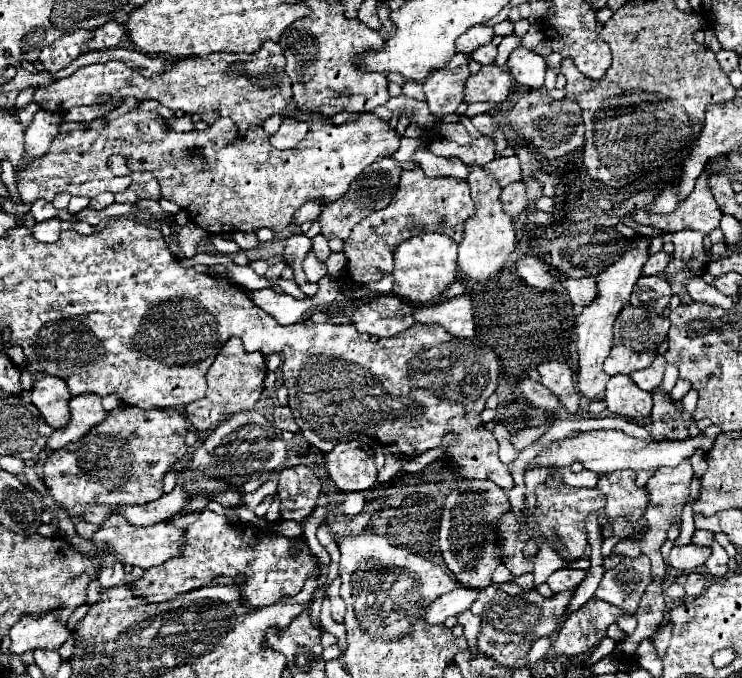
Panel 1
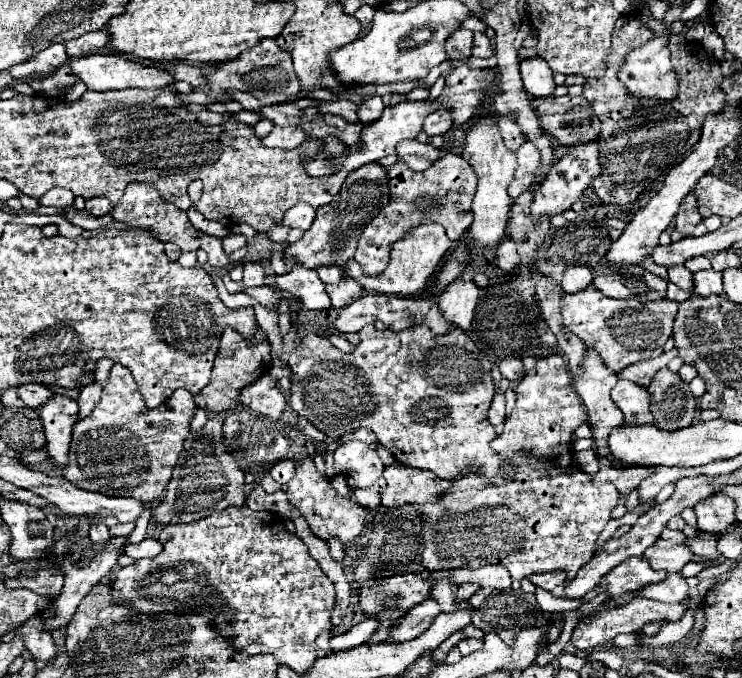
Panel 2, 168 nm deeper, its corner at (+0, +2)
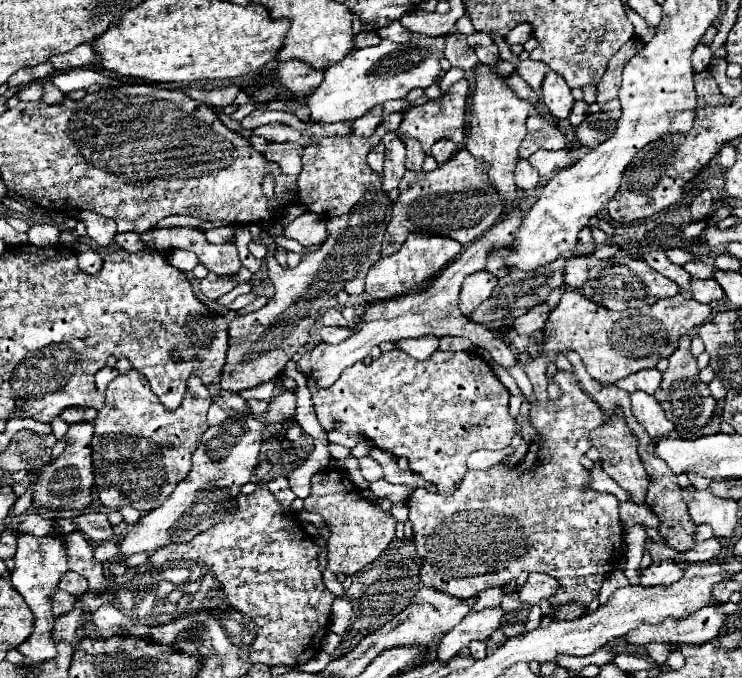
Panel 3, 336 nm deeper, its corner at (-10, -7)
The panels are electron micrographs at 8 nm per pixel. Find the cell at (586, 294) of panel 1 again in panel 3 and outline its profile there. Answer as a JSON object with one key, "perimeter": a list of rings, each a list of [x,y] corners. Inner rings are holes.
{"perimeter":[[[570,257],[564,265],[564,283],[568,289],[576,289],[584,285],[588,279],[588,265],[586,257]]]}

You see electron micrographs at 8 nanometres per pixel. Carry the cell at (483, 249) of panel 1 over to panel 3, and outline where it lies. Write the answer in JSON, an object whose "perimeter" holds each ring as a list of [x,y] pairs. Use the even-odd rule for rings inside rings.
{"perimeter":[[[478,63],[474,67],[474,93],[470,97],[470,111],[468,111],[468,139],[466,149],[474,155],[484,159],[490,165],[490,181],[498,189],[498,195],[506,199],[506,207],[510,209],[516,199],[516,183],[514,183],[514,169],[518,157],[518,147],[526,135],[526,117],[532,113],[532,103],[518,99],[518,95],[506,85],[506,77],[498,75],[496,67]]]}

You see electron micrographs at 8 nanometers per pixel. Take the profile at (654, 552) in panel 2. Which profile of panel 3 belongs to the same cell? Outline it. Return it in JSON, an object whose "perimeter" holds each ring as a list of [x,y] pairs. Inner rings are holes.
{"perimeter":[[[662,561],[660,565],[650,565],[648,569],[642,571],[640,585],[644,587],[654,587],[654,585],[672,585],[684,575],[682,567],[676,565],[674,561]]]}

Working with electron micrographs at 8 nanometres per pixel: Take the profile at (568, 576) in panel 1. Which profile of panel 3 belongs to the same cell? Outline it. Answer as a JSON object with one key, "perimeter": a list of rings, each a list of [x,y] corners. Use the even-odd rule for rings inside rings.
{"perimeter":[[[530,573],[526,583],[518,589],[520,601],[526,605],[538,605],[542,599],[548,599],[558,589],[558,581],[552,581],[552,577],[544,573]]]}

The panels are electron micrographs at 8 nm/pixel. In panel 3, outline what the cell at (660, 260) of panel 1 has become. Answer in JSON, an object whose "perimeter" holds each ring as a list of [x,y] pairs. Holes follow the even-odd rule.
{"perimeter":[[[668,249],[666,251],[666,257],[672,261],[672,263],[676,263],[676,265],[684,265],[684,263],[688,263],[688,261],[692,261],[694,259],[694,255],[692,253],[688,253],[686,249]]]}

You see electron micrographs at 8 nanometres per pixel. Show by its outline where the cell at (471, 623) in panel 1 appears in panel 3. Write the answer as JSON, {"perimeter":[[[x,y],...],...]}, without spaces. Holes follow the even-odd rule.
{"perimeter":[[[558,371],[554,381],[560,385],[562,389],[562,397],[558,401],[548,401],[548,405],[540,405],[540,403],[534,403],[532,405],[532,423],[534,427],[538,429],[538,435],[536,435],[536,441],[532,441],[530,445],[530,451],[526,453],[524,461],[518,465],[518,467],[504,467],[502,463],[498,465],[492,465],[488,467],[486,471],[468,471],[464,481],[460,483],[460,489],[456,489],[452,495],[440,495],[440,493],[430,493],[426,489],[416,489],[412,495],[410,495],[410,501],[408,501],[408,507],[410,507],[410,523],[412,523],[412,529],[414,529],[414,543],[416,543],[416,553],[422,561],[422,567],[420,567],[420,579],[424,581],[424,585],[432,585],[444,593],[450,593],[454,597],[476,597],[478,593],[487,589],[490,586],[504,586],[508,584],[508,581],[512,577],[518,577],[518,573],[522,571],[540,571],[540,573],[546,573],[550,577],[554,577],[556,581],[560,581],[560,589],[556,591],[556,595],[552,595],[552,605],[562,605],[564,601],[568,599],[574,599],[574,601],[580,601],[584,605],[590,605],[594,595],[600,593],[600,585],[602,583],[594,583],[594,579],[602,579],[606,577],[610,571],[616,569],[616,565],[620,563],[620,559],[624,557],[622,553],[622,547],[624,547],[624,541],[622,541],[622,535],[624,535],[624,529],[620,525],[620,519],[618,519],[618,499],[610,493],[596,493],[592,489],[584,489],[584,483],[590,479],[590,471],[584,469],[580,465],[580,457],[592,447],[590,443],[590,431],[596,429],[598,425],[604,423],[604,413],[600,413],[600,407],[588,397],[588,393],[584,393],[574,377],[574,373],[566,373],[566,371]],[[472,571],[494,571],[490,577],[487,576],[474,576],[468,577],[468,573]]]}

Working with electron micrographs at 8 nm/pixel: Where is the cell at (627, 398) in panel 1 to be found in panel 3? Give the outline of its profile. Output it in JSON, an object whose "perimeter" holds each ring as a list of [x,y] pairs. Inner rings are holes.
{"perimeter":[[[644,391],[632,393],[632,413],[654,441],[670,437],[670,433],[674,431],[674,425],[666,419],[666,413],[660,403]]]}

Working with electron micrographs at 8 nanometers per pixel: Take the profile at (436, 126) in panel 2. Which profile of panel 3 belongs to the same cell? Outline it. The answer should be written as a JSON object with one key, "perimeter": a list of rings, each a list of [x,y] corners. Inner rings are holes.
{"perimeter":[[[442,139],[442,141],[438,141],[436,145],[432,145],[430,153],[432,153],[432,157],[434,157],[438,163],[444,163],[444,161],[448,161],[448,159],[456,153],[456,149],[458,149],[458,147],[456,147],[452,141]]]}

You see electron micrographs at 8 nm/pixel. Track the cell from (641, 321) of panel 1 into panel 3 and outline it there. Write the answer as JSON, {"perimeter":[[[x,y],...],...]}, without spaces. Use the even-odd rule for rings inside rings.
{"perimeter":[[[566,291],[560,303],[552,309],[548,323],[542,331],[544,343],[540,349],[540,357],[526,363],[524,373],[534,385],[536,399],[540,403],[548,403],[546,393],[548,363],[554,361],[554,357],[560,353],[566,355],[568,351],[576,351],[582,357],[590,377],[594,377],[600,383],[612,385],[618,379],[628,377],[636,371],[656,367],[660,359],[668,359],[674,353],[680,337],[692,333],[694,327],[704,325],[710,313],[712,313],[710,305],[700,305],[682,295],[656,301],[654,305],[642,309],[626,309],[618,313],[604,309],[602,305],[596,305],[586,297],[580,297],[580,293],[576,291]]]}

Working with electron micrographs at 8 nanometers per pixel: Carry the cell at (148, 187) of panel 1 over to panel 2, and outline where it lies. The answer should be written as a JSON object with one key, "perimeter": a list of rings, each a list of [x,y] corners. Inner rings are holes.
{"perimeter":[[[130,182],[124,190],[124,196],[122,200],[110,210],[110,216],[114,220],[120,220],[120,222],[128,222],[130,228],[150,228],[154,232],[154,236],[158,236],[158,240],[164,240],[164,242],[174,242],[182,248],[182,252],[190,252],[190,250],[206,250],[208,254],[208,260],[210,260],[210,266],[214,268],[224,268],[230,264],[230,260],[226,258],[224,250],[222,250],[222,238],[216,238],[216,236],[208,236],[200,230],[196,230],[186,212],[182,212],[180,208],[176,208],[172,202],[164,200],[160,196],[160,192],[154,190],[152,184],[148,182]]]}

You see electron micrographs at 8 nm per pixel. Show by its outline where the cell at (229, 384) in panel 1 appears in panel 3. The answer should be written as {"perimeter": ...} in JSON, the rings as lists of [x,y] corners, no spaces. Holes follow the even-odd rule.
{"perimeter":[[[366,193],[349,213],[326,221],[328,239],[322,249],[302,255],[298,267],[284,269],[274,257],[266,261],[268,279],[274,283],[276,295],[262,309],[236,317],[230,323],[226,355],[226,369],[230,371],[230,377],[222,377],[222,389],[244,391],[282,375],[284,365],[292,359],[292,355],[308,343],[310,331],[316,327],[316,309],[336,297],[338,291],[346,291],[348,295],[360,295],[364,291],[366,273],[380,259],[380,241],[386,233],[390,217],[392,203],[386,193]],[[310,305],[314,307],[312,315],[308,315]]]}

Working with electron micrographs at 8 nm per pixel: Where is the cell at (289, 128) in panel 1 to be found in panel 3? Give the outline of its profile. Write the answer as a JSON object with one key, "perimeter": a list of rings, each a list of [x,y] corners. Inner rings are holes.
{"perimeter":[[[268,143],[264,157],[278,163],[284,175],[300,175],[302,171],[302,147],[298,143]]]}

